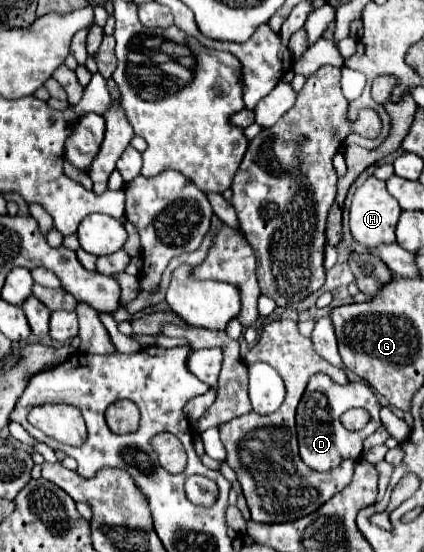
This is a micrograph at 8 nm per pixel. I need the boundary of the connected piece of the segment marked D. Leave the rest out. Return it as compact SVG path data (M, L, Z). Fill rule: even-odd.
M325 373L311 375L307 389L301 397L301 403L297 407L297 435L299 435L299 451L301 451L303 463L315 471L331 471L339 467L341 461L345 459L357 461L363 451L363 439L375 433L377 427L381 425L379 411L381 411L379 399L371 391L371 387L367 387L363 381L351 381L349 385L337 385ZM353 407L363 407L371 415L363 431L347 431L339 421L339 417L347 409L353 409Z

